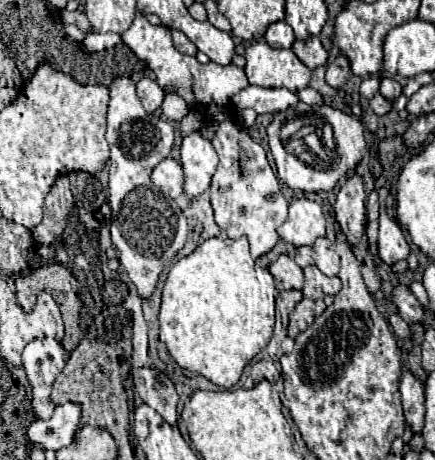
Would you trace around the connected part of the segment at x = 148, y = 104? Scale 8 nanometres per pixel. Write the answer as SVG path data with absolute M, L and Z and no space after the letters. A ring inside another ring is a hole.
M140 79L138 81L138 97L142 101L142 107L148 111L148 113L154 113L160 105L162 105L162 99L164 99L164 89L152 81L152 79Z

